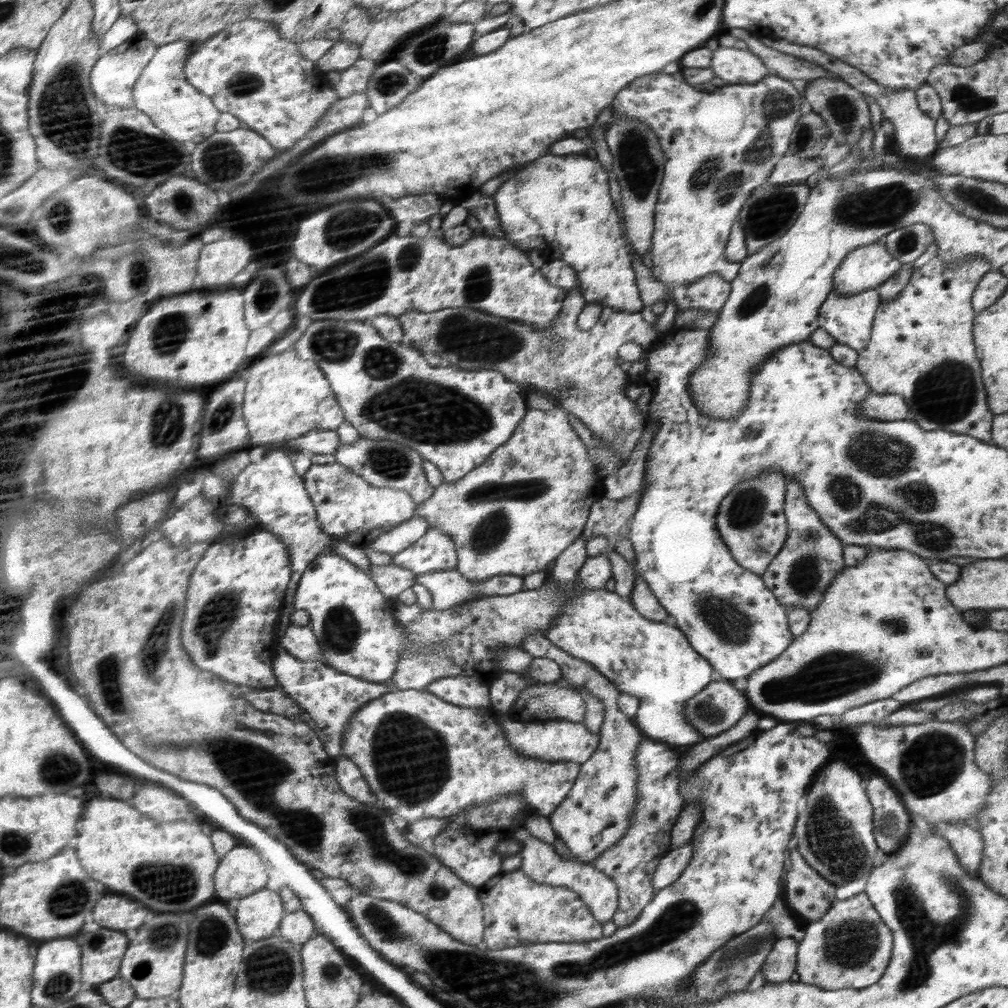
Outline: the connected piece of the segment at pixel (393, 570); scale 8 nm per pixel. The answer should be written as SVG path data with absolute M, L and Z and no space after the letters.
M380 564L370 566L368 575L372 576L380 592L383 592L384 596L390 600L394 600L406 588L414 586L417 576L416 573L406 567L380 566Z

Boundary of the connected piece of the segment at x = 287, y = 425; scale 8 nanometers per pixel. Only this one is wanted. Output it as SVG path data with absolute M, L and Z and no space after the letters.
M292 348L276 356L266 356L258 362L254 362L254 368L248 368L246 374L246 386L244 394L244 421L248 424L250 432L250 444L264 446L267 450L272 448L287 448L294 440L310 431L337 430L338 424L344 422L344 411L340 409L336 394L328 383L323 369L316 364L315 360L300 360L299 354Z

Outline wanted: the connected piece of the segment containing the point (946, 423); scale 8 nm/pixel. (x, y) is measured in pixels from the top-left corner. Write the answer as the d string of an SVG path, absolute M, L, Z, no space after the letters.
M936 255L924 264L921 268L916 269L911 276L911 281L906 287L900 291L900 294L892 301L888 303L882 303L879 307L878 314L875 315L874 326L872 327L870 342L862 351L859 352L858 360L856 361L855 368L866 378L867 385L872 391L877 393L888 393L893 395L900 395L907 401L911 411L914 412L914 421L920 425L920 427L927 429L928 431L948 430L950 432L957 432L963 435L976 437L978 440L991 442L994 438L991 434L991 428L994 423L995 414L988 408L988 392L984 387L983 380L983 368L980 365L980 360L976 357L976 344L974 340L974 328L975 322L975 310L971 304L972 296L975 294L975 288L983 280L983 277L987 275L987 272L992 271L992 263L984 257L966 257L964 261L960 261L958 265L946 265L942 261L942 257Z

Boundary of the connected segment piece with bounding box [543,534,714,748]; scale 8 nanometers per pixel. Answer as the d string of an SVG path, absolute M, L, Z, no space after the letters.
M580 534L580 538L555 560L547 577L550 582L566 588L566 592L572 592L572 597L566 599L561 612L551 620L543 635L560 650L596 668L620 693L639 698L640 706L633 719L646 738L671 748L702 742L705 737L684 718L684 705L710 684L714 672L712 664L696 652L682 629L671 621L648 620L637 612L630 597L620 596L604 587L576 589L580 570L588 559L581 540L583 536Z

